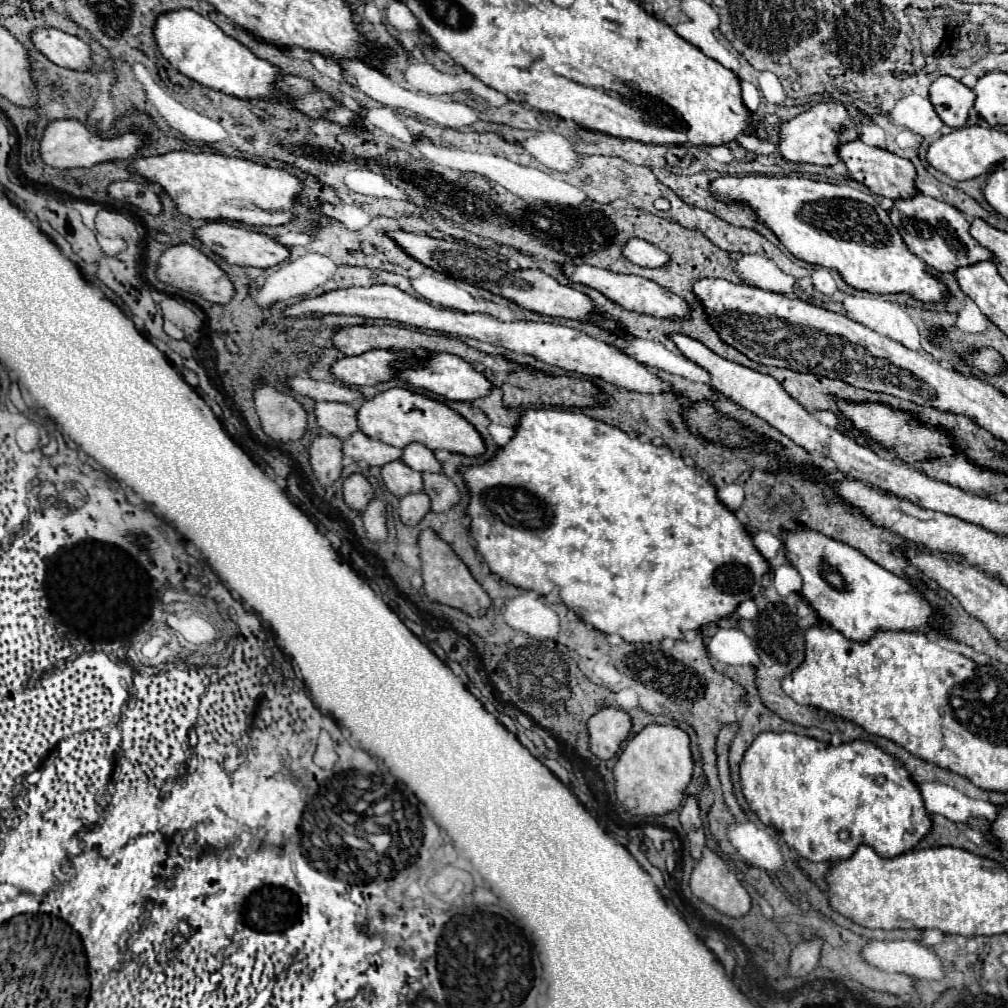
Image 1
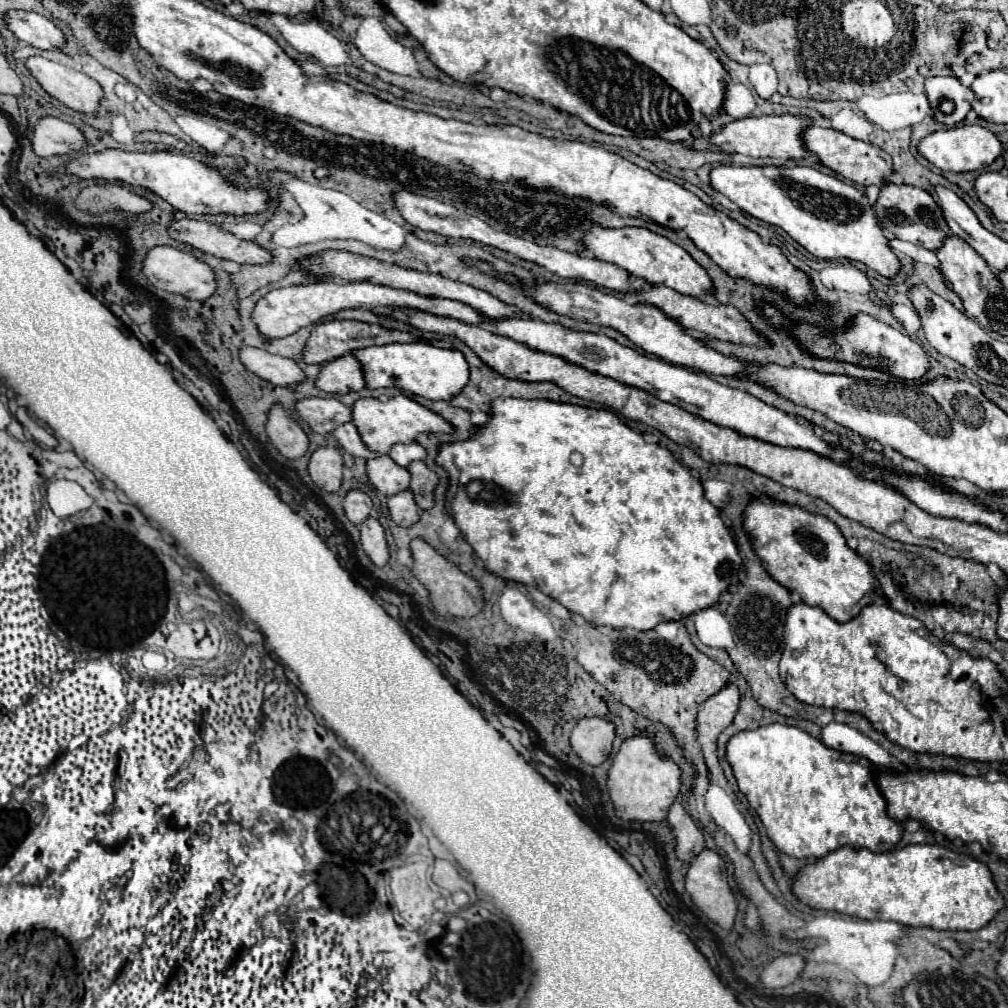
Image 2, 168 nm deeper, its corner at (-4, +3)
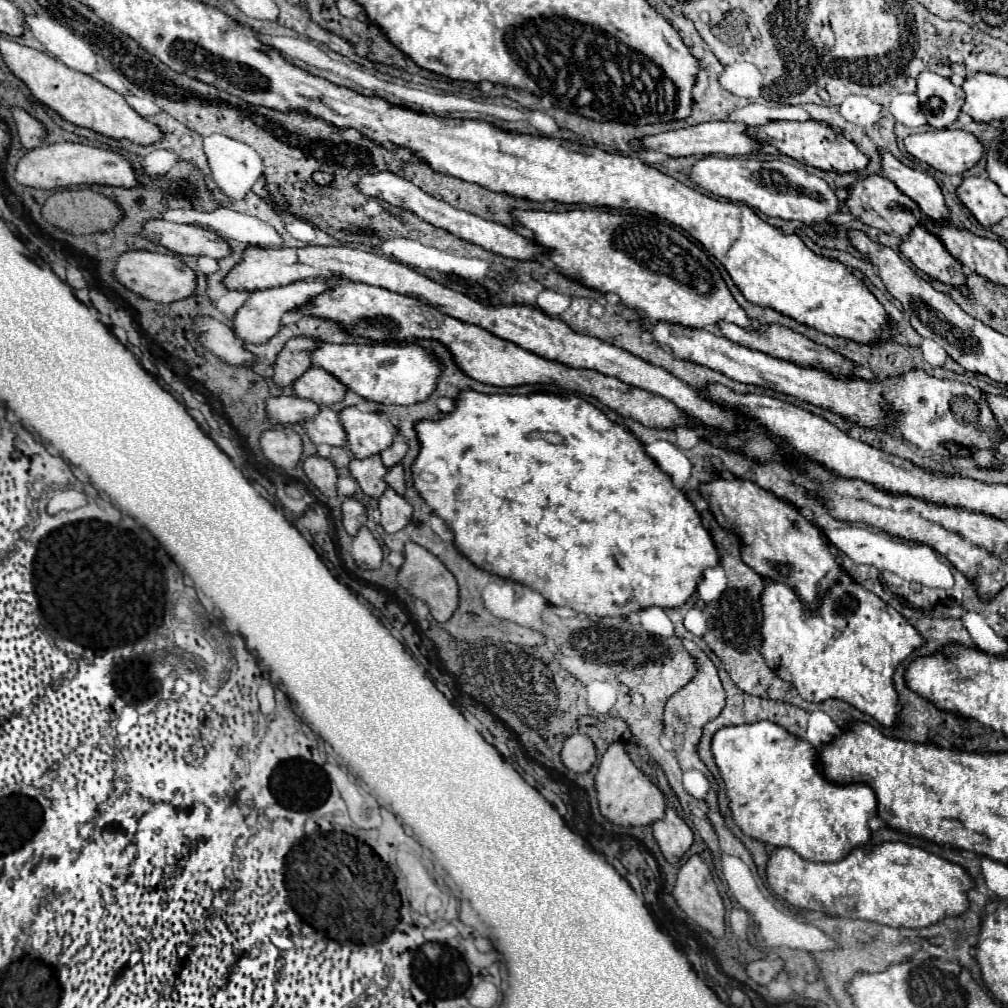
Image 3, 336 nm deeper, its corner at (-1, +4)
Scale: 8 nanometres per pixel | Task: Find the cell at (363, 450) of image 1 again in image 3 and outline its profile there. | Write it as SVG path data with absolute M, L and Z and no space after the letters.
M320 407L316 417L304 421L302 425L314 445L322 445L322 443L336 447L346 445L346 433L338 421L338 413L332 411L330 407Z

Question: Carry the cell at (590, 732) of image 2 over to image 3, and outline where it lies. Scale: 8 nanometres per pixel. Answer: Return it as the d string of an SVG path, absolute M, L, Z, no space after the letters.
M572 735L564 741L560 757L572 773L586 773L596 761L596 749L588 735Z

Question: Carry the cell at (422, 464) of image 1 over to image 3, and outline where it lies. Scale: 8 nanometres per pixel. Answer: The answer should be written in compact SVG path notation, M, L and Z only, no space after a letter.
M394 439L394 443L380 453L380 459L382 459L382 463L386 467L392 467L392 465L396 465L396 463L400 463L404 459L406 451L408 451L408 445L402 439Z

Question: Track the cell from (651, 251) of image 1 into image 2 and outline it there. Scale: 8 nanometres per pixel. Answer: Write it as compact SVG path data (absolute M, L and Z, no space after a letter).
M593 226L591 232L583 238L583 244L589 252L595 254L595 258L603 262L617 264L625 268L633 276L641 276L651 284L665 284L681 294L689 296L707 296L711 290L711 280L707 272L677 244L671 240L645 230L645 228L617 228L617 230L605 230L599 226Z

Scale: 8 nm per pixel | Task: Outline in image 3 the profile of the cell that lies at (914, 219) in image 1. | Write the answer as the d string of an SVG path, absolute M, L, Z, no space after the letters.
M870 175L870 177L858 179L854 185L850 185L844 205L848 205L850 213L864 225L876 227L884 233L898 233L902 237L908 237L910 229L914 225L922 223L922 217L924 217L924 213L918 209L918 205L914 205L914 201L910 201L910 197L906 197L904 193L898 193L896 185L886 181L886 177L882 177L882 175Z

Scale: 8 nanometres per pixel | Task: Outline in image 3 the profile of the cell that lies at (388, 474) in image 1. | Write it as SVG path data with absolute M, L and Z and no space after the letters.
M372 455L366 459L352 459L348 469L350 469L350 475L358 481L358 485L368 497L378 499L388 487L384 481L384 475L388 473L388 469L382 465L378 455Z

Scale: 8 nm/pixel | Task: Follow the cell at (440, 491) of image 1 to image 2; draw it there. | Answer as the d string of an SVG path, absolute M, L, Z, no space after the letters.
M413 462L413 466L409 466L411 472L411 492L417 498L417 504L421 506L421 510L429 510L435 504L435 488L439 484L439 474L435 474L425 462Z

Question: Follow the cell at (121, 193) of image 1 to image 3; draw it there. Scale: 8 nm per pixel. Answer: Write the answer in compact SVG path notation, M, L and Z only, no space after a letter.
M66 189L66 191L56 191L50 195L42 207L42 217L46 223L72 233L72 235L88 235L96 231L108 231L114 229L116 223L122 219L120 207L110 201L108 197L92 191L92 189Z

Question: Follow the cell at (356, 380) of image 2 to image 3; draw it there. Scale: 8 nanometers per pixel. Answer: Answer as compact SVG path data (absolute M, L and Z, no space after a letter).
M310 367L292 383L294 395L300 399L310 399L316 405L332 405L342 401L346 387L340 381L334 381L330 373L318 367Z

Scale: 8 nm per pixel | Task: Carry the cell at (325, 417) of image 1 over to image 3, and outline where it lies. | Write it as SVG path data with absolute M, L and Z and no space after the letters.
M268 397L266 399L266 413L268 413L268 421L274 425L290 425L290 423L302 423L310 417L314 417L314 413L318 413L318 405L308 401L308 399L300 399L300 397Z

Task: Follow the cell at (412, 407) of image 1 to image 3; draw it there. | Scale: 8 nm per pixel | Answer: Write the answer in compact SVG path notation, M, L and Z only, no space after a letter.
M358 407L342 409L338 419L346 431L348 449L352 451L354 459L378 455L398 435L390 421L384 421L378 413L360 411Z

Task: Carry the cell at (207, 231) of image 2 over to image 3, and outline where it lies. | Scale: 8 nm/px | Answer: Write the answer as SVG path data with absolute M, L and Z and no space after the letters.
M150 219L144 223L142 233L146 239L164 245L176 255L196 255L196 257L206 255L222 259L226 257L226 253L230 253L228 243L220 235L202 229L198 225L182 225L164 219Z

